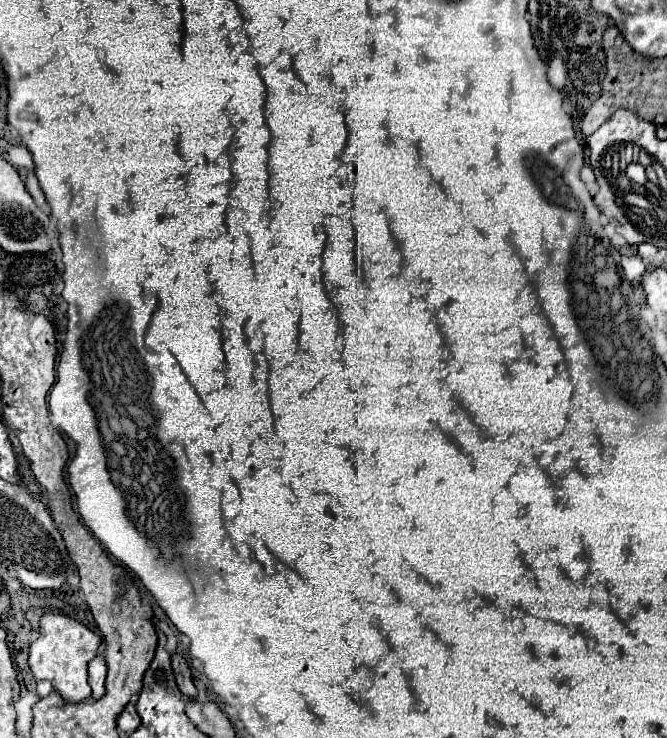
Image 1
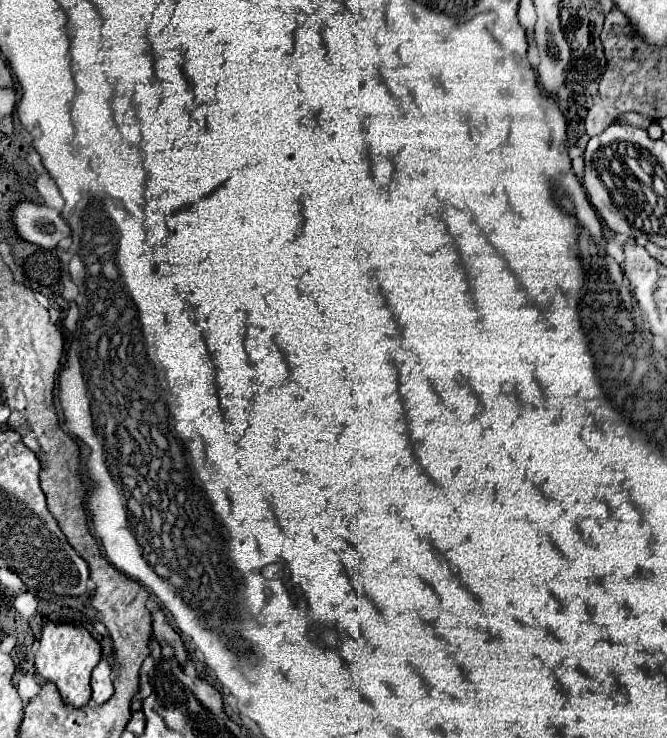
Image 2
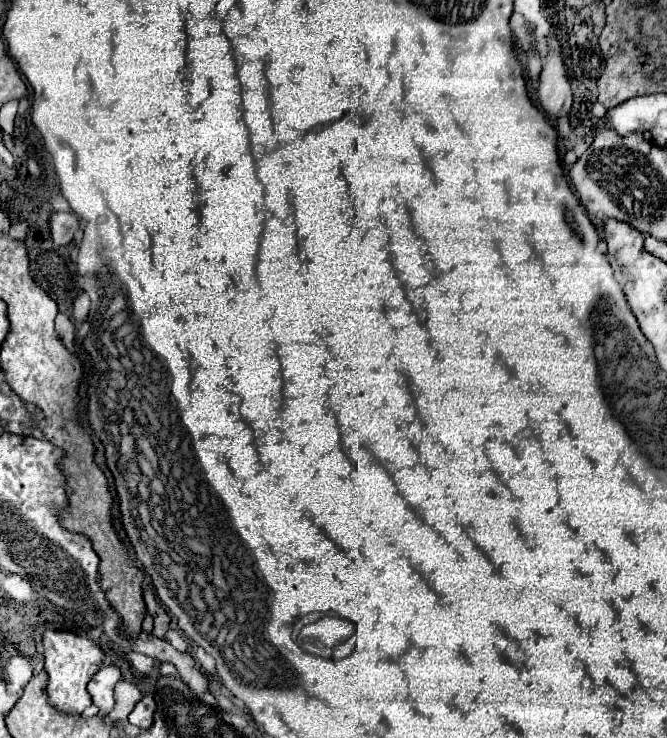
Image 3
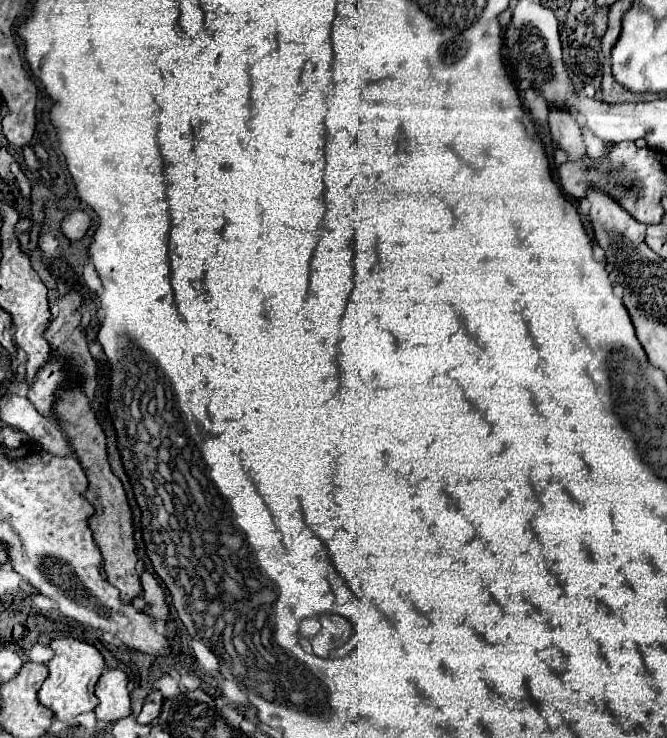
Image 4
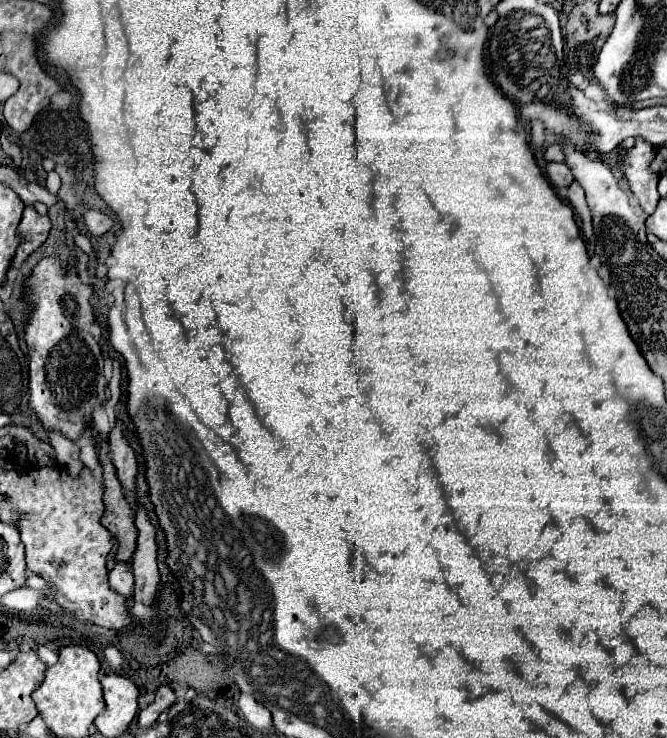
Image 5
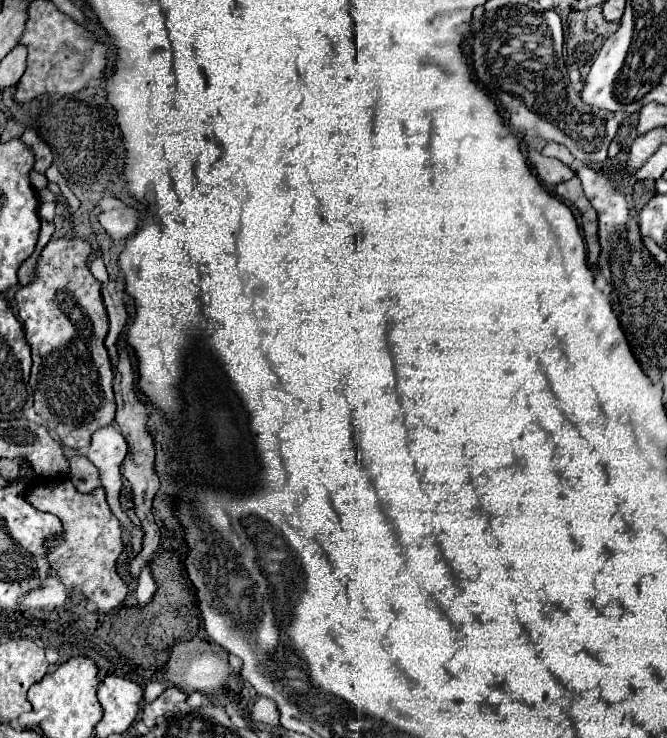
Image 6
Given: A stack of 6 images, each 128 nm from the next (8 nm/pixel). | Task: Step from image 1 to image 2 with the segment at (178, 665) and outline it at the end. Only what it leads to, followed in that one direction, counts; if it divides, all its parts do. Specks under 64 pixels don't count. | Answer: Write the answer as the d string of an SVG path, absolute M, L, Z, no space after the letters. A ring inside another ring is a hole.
M162 612L152 614L152 626L154 626L154 638L156 638L156 640L160 640L160 644L170 646L170 650L172 650L172 652L174 652L174 656L176 656L176 660L180 660L178 664L184 668L186 658L188 658L186 648L184 648L184 644L182 644L182 640L180 640L180 636L174 632L174 628L166 622L166 618L164 618L164 614L162 614Z

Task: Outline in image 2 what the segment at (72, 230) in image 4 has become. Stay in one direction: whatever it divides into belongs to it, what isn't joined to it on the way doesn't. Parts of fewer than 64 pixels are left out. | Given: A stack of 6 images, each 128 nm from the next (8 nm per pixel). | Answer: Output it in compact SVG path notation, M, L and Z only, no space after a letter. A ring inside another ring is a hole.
M20 200L10 208L10 220L16 236L28 244L52 250L60 240L68 238L68 224L60 220L60 212L42 204Z

